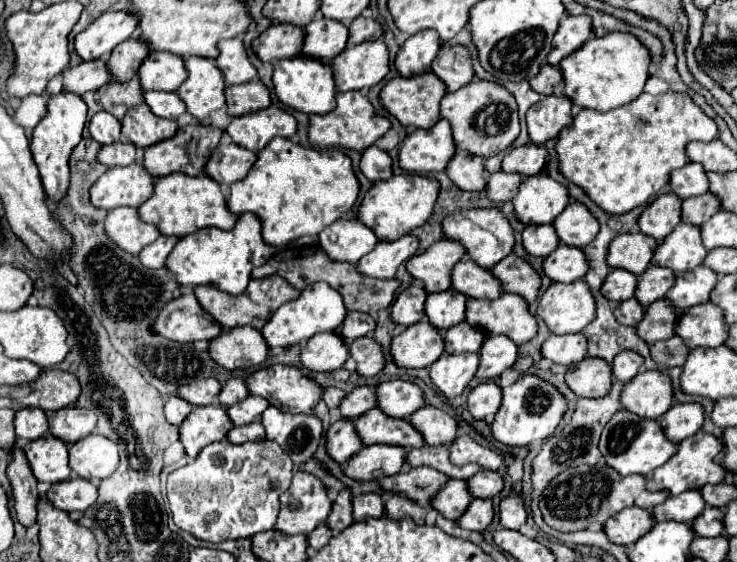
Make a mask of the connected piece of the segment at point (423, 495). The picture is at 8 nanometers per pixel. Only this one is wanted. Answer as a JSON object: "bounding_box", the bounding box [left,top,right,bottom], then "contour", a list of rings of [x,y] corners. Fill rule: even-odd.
{"bounding_box":[380,466,450,504],"contour":[[[418,466],[418,468],[402,470],[394,476],[382,478],[380,486],[384,490],[410,496],[412,500],[418,500],[418,504],[424,504],[424,502],[430,504],[448,480],[450,478],[446,474],[442,474],[430,466]]]}

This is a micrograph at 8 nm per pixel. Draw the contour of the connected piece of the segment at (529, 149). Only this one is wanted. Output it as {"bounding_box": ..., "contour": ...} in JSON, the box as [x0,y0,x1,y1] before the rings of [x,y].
{"bounding_box":[502,142,548,176],"contour":[[[532,142],[510,150],[510,154],[506,154],[506,158],[502,162],[504,172],[518,172],[524,176],[540,174],[540,172],[544,172],[546,166],[548,166],[546,146],[538,146]]]}

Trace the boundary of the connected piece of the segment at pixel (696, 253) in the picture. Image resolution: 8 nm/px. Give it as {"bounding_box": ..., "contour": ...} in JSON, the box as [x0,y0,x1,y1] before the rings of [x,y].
{"bounding_box":[654,224,708,274],"contour":[[[680,224],[670,236],[666,236],[654,254],[654,264],[666,266],[676,274],[688,272],[704,262],[708,250],[702,244],[700,228],[694,224]]]}

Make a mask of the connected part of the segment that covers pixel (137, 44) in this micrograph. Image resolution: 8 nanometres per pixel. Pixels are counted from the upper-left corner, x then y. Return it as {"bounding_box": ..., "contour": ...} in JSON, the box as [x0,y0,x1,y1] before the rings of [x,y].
{"bounding_box":[106,38,150,80],"contour":[[[128,38],[112,50],[106,64],[118,80],[130,80],[138,72],[140,64],[148,56],[148,52],[150,52],[150,44],[146,40]]]}

